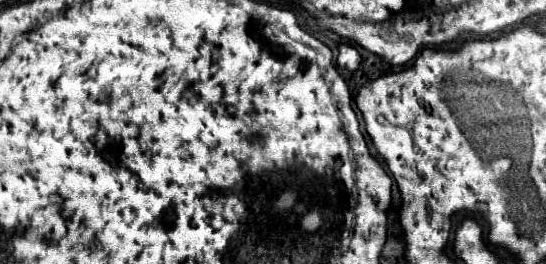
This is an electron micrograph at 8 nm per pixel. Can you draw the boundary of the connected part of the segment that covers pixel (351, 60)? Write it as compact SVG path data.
M342 43L342 45L340 45L340 53L338 53L336 63L338 63L338 67L342 67L342 69L356 71L358 65L360 65L360 53L356 51L354 45L350 45L350 43Z

